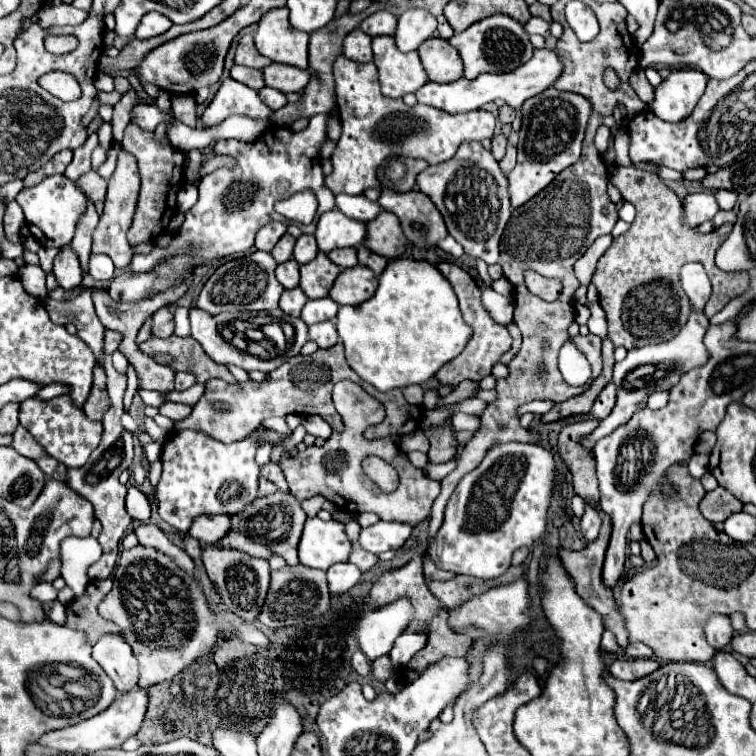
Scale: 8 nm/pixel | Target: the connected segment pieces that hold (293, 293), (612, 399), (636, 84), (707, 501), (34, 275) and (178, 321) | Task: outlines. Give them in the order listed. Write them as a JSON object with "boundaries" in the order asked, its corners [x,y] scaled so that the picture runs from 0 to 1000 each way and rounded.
{"boundaries":[[[[386,381],[386,384],[376,384],[373,394],[370,394],[370,407],[384,415],[384,418],[397,418],[402,402],[407,399],[405,389],[397,381]]],[[[804,505],[804,511],[794,519],[794,524],[788,526],[786,537],[783,537],[783,548],[791,553],[791,556],[799,556],[810,540],[815,534],[815,511],[810,505]]],[[[844,93],[833,101],[833,114],[839,116],[839,122],[847,127],[847,130],[865,130],[865,116],[860,114],[860,108],[854,106],[852,101],[852,93]]],[[[950,643],[942,651],[934,651],[934,656],[926,664],[926,677],[939,690],[958,690],[966,680],[976,675],[981,675],[981,664],[955,643]]],[[[32,349],[24,357],[24,365],[32,376],[32,381],[50,397],[61,397],[63,394],[63,384],[61,384],[61,362],[56,360],[53,352],[42,352],[42,349]]],[[[233,415],[230,418],[230,429],[233,429],[233,437],[230,437],[233,444],[238,444],[238,447],[251,444],[251,426],[249,426],[246,415]]]]}

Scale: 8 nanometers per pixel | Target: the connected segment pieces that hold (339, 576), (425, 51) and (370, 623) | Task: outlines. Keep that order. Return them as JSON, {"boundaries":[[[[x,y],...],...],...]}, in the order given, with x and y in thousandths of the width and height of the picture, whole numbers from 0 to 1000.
{"boundaries":[[[[458,743],[458,746],[442,746],[434,751],[434,783],[437,788],[450,788],[460,783],[471,770],[476,767],[474,749]]],[[[569,50],[553,63],[561,93],[571,108],[603,108],[611,103],[611,77],[595,56],[585,50]]],[[[537,788],[487,810],[474,823],[474,852],[487,873],[497,873],[513,865],[521,847],[540,831],[548,815],[548,802]]]]}

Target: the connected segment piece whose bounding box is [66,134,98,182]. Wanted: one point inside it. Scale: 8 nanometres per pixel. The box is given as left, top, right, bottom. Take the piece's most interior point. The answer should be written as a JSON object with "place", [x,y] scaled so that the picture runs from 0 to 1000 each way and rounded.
{"place":[106,217]}

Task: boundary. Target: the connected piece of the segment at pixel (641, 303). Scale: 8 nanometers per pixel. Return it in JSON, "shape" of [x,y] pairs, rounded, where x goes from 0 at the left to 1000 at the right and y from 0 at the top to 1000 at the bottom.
{"shape":[[[815,220],[815,222],[807,222],[807,241],[823,254],[823,262],[828,262],[841,275],[841,288],[839,288],[833,304],[817,315],[812,315],[807,328],[791,344],[788,360],[783,365],[783,376],[791,381],[794,405],[802,413],[804,447],[812,452],[812,458],[825,458],[828,463],[836,463],[836,460],[847,460],[854,455],[886,450],[897,442],[897,434],[902,434],[902,429],[907,426],[907,418],[910,418],[907,389],[902,386],[902,381],[897,381],[897,354],[902,354],[902,349],[907,349],[907,347],[926,347],[939,365],[944,384],[942,384],[942,392],[931,410],[937,421],[944,418],[947,413],[952,413],[968,394],[987,386],[987,381],[992,376],[992,365],[987,360],[963,362],[963,360],[950,357],[944,349],[944,333],[952,328],[952,323],[968,307],[968,296],[958,296],[937,310],[921,310],[915,302],[902,296],[902,267],[868,230],[841,225],[836,220]]]}

